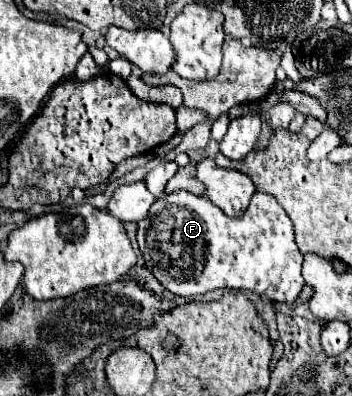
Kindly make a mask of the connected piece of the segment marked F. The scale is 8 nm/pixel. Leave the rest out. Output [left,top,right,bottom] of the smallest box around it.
[137,190,305,304]

